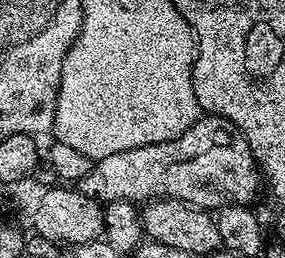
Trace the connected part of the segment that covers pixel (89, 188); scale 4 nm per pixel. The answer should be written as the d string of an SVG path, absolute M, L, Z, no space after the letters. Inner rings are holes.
M205 114L198 117L196 122L191 123L175 138L131 148L127 152L115 152L115 156L96 159L87 176L81 178L79 189L87 197L96 198L102 204L115 200L141 204L146 200L174 198L176 202L186 202L191 208L220 212L227 204L242 207L253 204L251 202L257 198L257 178L259 182L257 161L253 159L251 148L236 124L220 118L218 114Z

